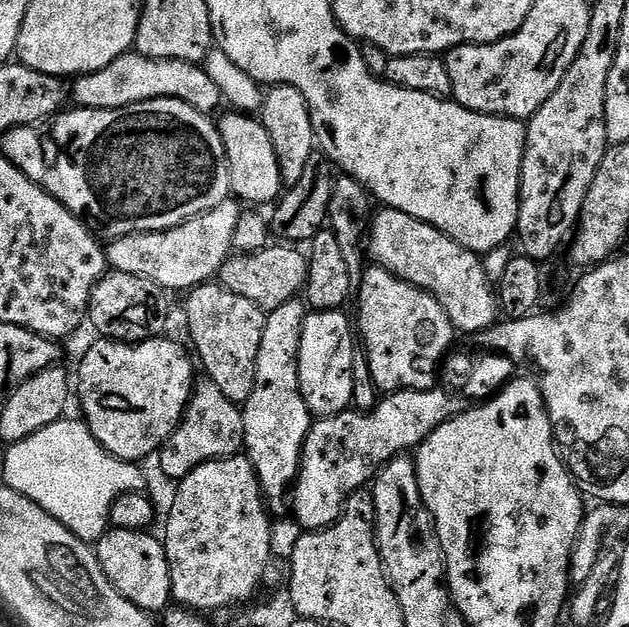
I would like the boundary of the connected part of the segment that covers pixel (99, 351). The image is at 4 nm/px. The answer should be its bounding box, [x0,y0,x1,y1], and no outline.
[77,336,197,463]

